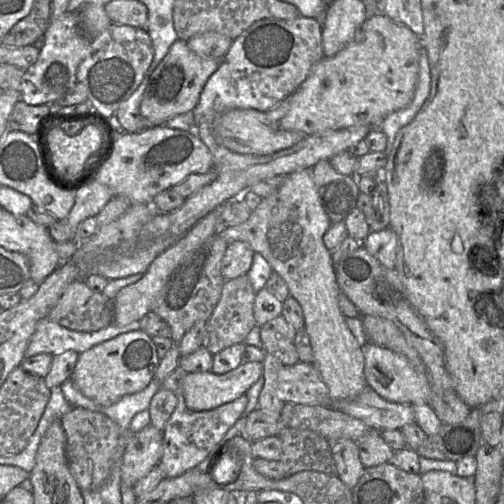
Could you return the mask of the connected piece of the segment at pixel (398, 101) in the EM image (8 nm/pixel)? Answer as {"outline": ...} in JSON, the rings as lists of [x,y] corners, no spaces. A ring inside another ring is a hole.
{"outline":[[[383,13],[368,17],[361,25],[361,32],[361,42],[352,41],[333,57],[323,57],[313,66],[307,78],[289,96],[290,108],[278,124],[281,129],[317,135],[357,125],[377,126],[389,113],[411,102],[418,79],[420,37]]]}

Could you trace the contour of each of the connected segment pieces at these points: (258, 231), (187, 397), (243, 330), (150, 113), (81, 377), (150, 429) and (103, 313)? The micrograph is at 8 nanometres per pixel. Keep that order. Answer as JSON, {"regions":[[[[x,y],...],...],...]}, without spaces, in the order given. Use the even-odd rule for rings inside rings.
{"regions":[[[[301,169],[286,176],[276,192],[263,198],[244,223],[216,234],[228,244],[245,242],[259,253],[286,283],[289,295],[295,298],[304,315],[313,353],[313,364],[319,370],[333,400],[350,400],[366,387],[364,356],[357,340],[340,311],[332,253],[325,247],[323,236],[331,227],[312,179],[310,169]]],[[[246,362],[223,375],[187,373],[182,379],[185,404],[192,411],[207,411],[232,402],[262,377],[263,368],[260,362]]],[[[247,274],[224,283],[221,297],[205,326],[202,346],[212,355],[227,347],[245,342],[250,331],[256,326],[254,318],[255,294]]],[[[178,38],[150,76],[140,104],[141,115],[158,126],[165,125],[175,116],[192,111],[207,80],[219,68],[222,59],[200,57],[187,47],[187,41]]],[[[141,330],[121,334],[79,354],[71,374],[74,386],[87,398],[107,406],[146,388],[153,380],[160,358],[152,337]]],[[[152,424],[134,432],[120,462],[121,483],[133,487],[153,467],[163,452],[163,433]]],[[[85,279],[71,283],[63,292],[47,318],[60,326],[78,332],[94,332],[113,325],[114,313],[112,300],[102,293],[92,291]]]]}

